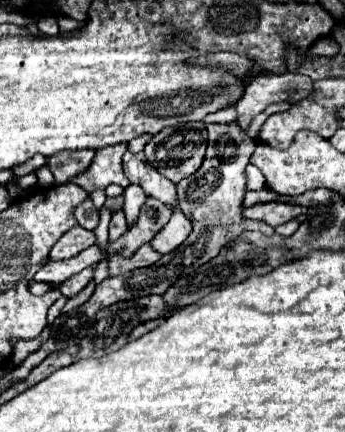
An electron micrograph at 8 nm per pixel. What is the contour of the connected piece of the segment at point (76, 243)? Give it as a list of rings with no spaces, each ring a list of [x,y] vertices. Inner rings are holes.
[[[75,226],[75,228],[71,228],[69,232],[65,232],[59,238],[59,242],[51,248],[49,258],[51,260],[67,260],[67,258],[73,258],[79,252],[83,252],[85,248],[89,248],[93,242],[95,242],[95,236],[89,234],[89,230],[85,230],[81,226]]]

